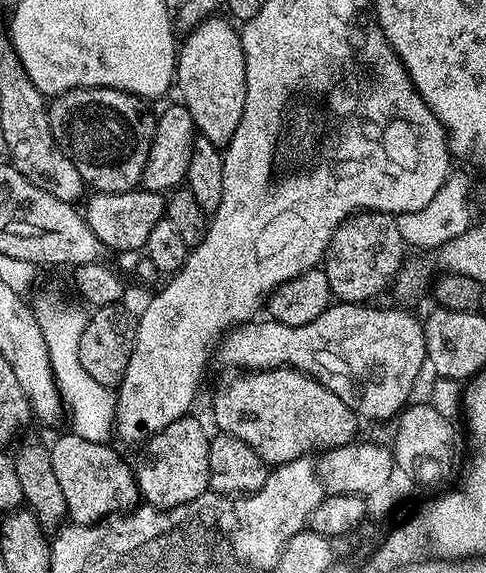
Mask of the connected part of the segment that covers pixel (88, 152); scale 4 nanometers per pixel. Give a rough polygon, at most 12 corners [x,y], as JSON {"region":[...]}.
{"region":[[117,88],[48,105],[54,142],[98,192],[140,184],[157,117]]}

